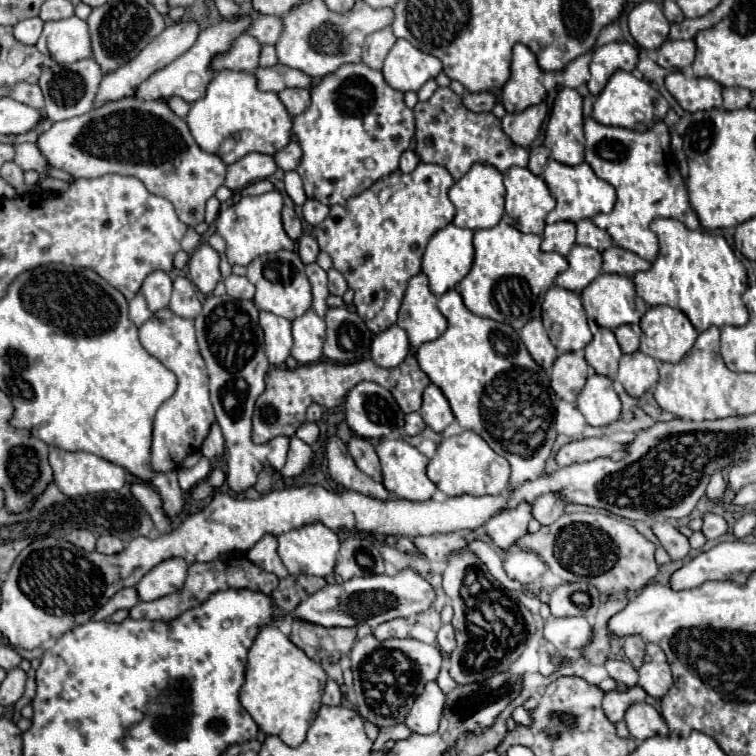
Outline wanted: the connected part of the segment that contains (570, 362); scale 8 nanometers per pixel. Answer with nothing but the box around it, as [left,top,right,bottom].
[552,354,590,402]

